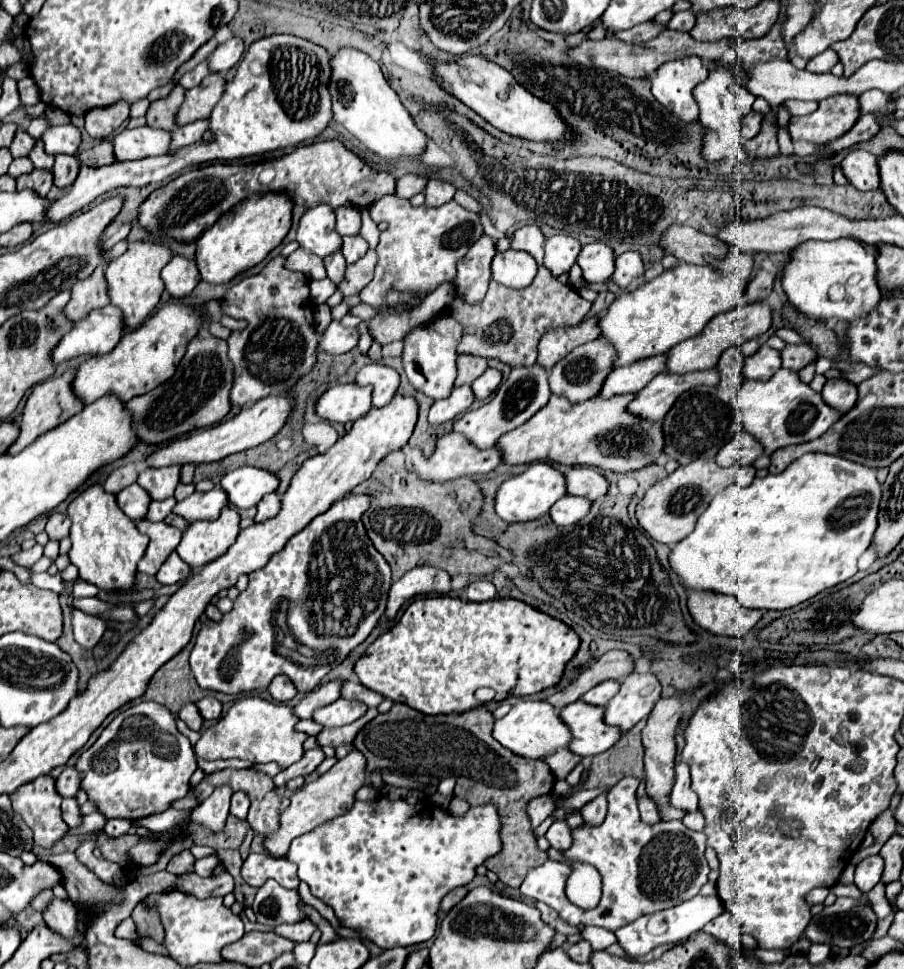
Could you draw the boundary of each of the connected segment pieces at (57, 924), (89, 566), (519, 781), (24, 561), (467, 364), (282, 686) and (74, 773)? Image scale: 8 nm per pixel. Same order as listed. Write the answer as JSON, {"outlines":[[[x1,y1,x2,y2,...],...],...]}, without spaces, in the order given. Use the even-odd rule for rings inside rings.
{"outlines":[[[54,899,48,905,48,909,44,911,44,921,52,931,56,931,64,939,74,939,80,935,78,913,76,913,76,909,72,909,70,899,68,901]],[[94,483,86,491,78,493,74,501,70,501,66,515,72,521,72,527,70,527,72,549,68,557,78,567,80,579,94,583,100,589,128,591,134,583,136,565,148,547,148,537,144,537,136,529,132,519,120,513,116,495,104,491,100,483]],[[394,703,388,713,372,719,356,735,354,745,368,759,370,773,388,769,406,777,430,777,434,781,454,777,454,795,468,801,470,807,492,803,498,809,502,823,502,849,488,857,484,865,506,885,520,887,528,871,540,867,548,859,548,855,536,845,528,815,524,813,524,803,532,797,552,793,556,777,544,761,518,757,500,745,492,737,492,729,494,717,486,707,476,707,462,715,424,715,404,703]],[[36,544,34,547,28,550,21,550,20,552,12,556,13,561,16,561,18,565,22,567,31,567,36,561,43,556,44,547,40,544]],[[460,355,456,385,472,385,486,369,488,369,488,359,478,355]],[[276,675,276,679,272,679,268,691,272,693,274,701,280,701,280,703,282,703,282,701,290,701,290,699,294,699,296,693,298,693,296,685,294,685,292,681,288,681,286,675]],[[66,767,58,779,56,779,56,787,60,789,62,797,72,797,80,791,80,781,82,781,84,773,80,773,76,767]]]}

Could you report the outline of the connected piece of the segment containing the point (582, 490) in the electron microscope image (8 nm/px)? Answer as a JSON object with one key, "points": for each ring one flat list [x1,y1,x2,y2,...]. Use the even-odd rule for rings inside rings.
{"points":[[590,467,572,469,566,473,566,477,568,477,568,495,588,497,590,501,596,501,598,497,602,497,610,485,602,473]]}

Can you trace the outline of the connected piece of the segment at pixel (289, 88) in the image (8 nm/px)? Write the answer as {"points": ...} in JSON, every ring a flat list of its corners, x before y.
{"points":[[270,35,248,47,238,63,236,75,226,85,224,97,210,115,212,143,182,147,176,153,144,157,136,161,112,163,108,167,80,165,80,173,64,197,52,205,52,223,58,223,96,197,118,187,142,187,160,183,162,179,180,173,184,167,214,159,242,159,276,149,296,147,316,139,332,121,332,95,328,91,332,77,330,53,308,39,294,35]]}

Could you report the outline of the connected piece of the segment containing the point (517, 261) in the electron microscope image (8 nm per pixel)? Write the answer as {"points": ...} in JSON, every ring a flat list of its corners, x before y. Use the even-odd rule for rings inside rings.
{"points":[[508,249,492,259,492,279,512,289,524,289,536,275,536,261,526,251]]}

